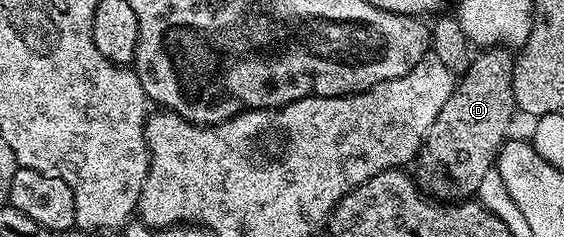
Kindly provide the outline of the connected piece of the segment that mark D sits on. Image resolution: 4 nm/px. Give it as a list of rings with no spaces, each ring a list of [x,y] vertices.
[[[489,47],[478,53],[481,54],[478,57],[476,54],[470,60],[468,71],[460,74],[459,80],[454,84],[451,99],[443,103],[443,111],[439,111],[439,119],[431,123],[431,131],[427,131],[427,139],[415,158],[415,166],[417,165],[415,180],[421,192],[446,203],[476,198],[483,177],[494,172],[497,155],[507,140],[505,132],[513,121],[513,115],[515,116],[512,95],[514,54],[505,47]]]

